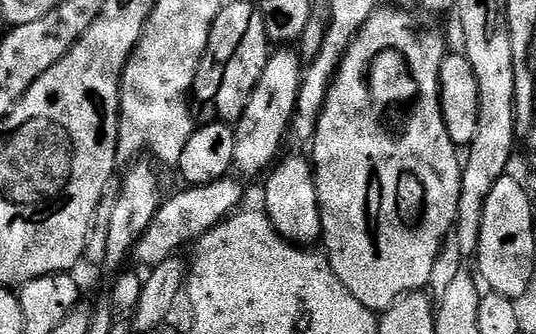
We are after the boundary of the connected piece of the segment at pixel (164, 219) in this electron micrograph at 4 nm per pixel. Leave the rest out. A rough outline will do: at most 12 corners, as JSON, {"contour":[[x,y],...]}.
{"contour":[[226,176],[166,197],[132,261],[152,268],[242,205]]}

